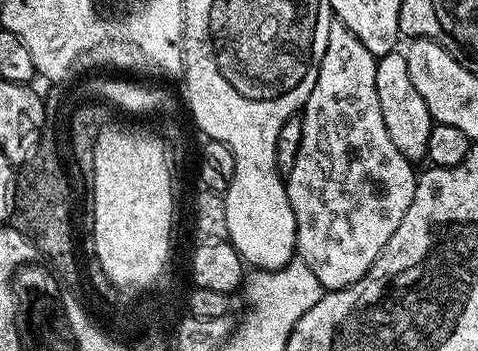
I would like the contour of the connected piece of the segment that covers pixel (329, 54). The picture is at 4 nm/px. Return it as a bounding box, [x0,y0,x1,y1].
[286,19,418,290]

